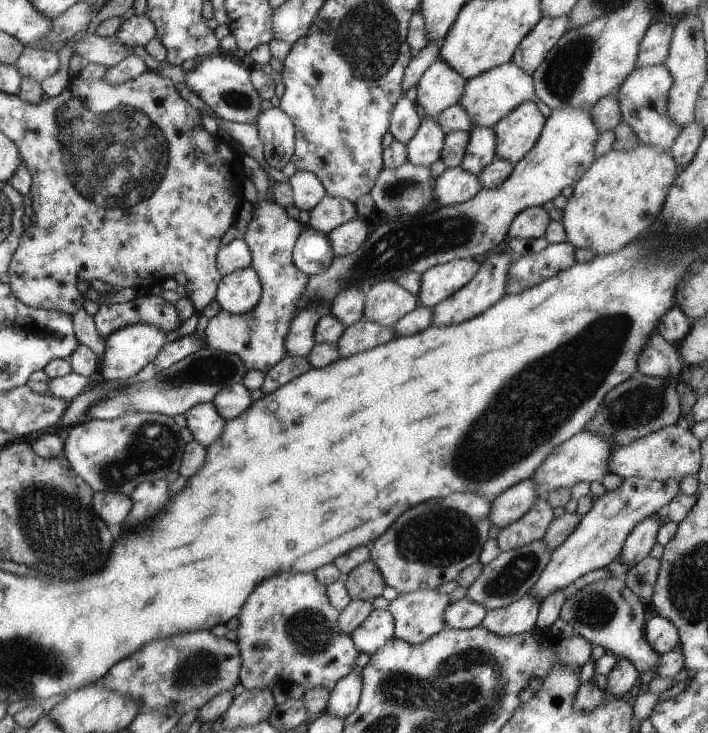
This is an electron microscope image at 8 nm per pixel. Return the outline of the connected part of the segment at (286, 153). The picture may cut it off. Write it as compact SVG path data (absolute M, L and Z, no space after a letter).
M273 107L261 112L256 125L267 164L277 170L284 169L291 162L295 150L292 120L279 107Z

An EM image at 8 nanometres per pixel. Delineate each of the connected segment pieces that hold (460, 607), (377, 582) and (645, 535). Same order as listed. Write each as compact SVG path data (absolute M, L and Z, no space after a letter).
M467 597L449 604L444 612L444 629L472 629L486 618L488 610Z
M371 559L356 566L345 579L351 600L374 601L383 594L385 583L380 570Z
M664 512L649 516L639 522L626 539L619 559L628 568L637 565L641 560L644 560L644 557L648 557L650 550L654 548L654 544L657 542L657 534L661 527L658 523L660 514L662 515Z

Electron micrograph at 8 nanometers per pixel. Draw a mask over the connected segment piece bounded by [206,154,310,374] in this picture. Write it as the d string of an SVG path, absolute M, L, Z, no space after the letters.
M241 154L245 176L254 182L258 191L258 201L253 204L252 220L248 224L244 241L250 248L252 269L258 274L262 284L263 295L260 303L247 314L229 314L223 309L209 320L206 327L206 344L227 354L236 354L244 360L247 369L268 373L277 363L288 356L284 346L286 334L290 330L291 320L296 312L296 304L306 292L310 276L301 272L293 262L292 252L304 226L288 218L287 210L275 201L268 200L267 172L260 164L246 154Z

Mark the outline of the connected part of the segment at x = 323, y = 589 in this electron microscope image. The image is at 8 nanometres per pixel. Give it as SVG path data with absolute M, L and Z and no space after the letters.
M280 572L275 576L270 576L270 578L264 578L262 582L258 582L257 586L254 586L252 594L248 596L246 604L242 606L239 619L240 626L236 631L238 635L238 647L240 650L240 655L242 658L242 667L240 670L240 680L244 689L273 689L274 686L280 685L283 688L288 688L291 685L298 684L304 689L310 689L314 686L324 686L328 690L332 691L332 688L336 686L340 678L344 678L346 674L350 674L356 666L356 658L361 654L356 650L354 642L352 642L351 636L346 636L346 634L340 634L338 630L338 614L340 611L332 607L327 596L327 587L318 581L318 578L310 572Z

